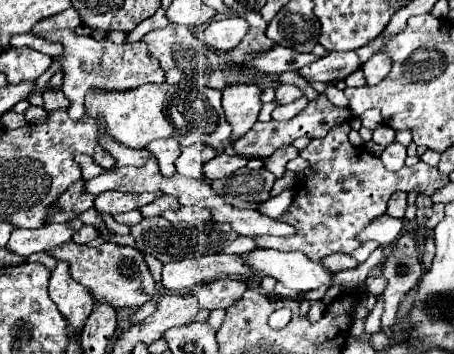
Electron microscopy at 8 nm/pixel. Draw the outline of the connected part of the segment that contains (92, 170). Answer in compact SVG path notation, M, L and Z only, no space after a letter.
M88 157L80 163L80 169L82 169L82 179L92 179L92 177L96 177L98 173L104 171L98 163L94 163L94 161L88 159Z

